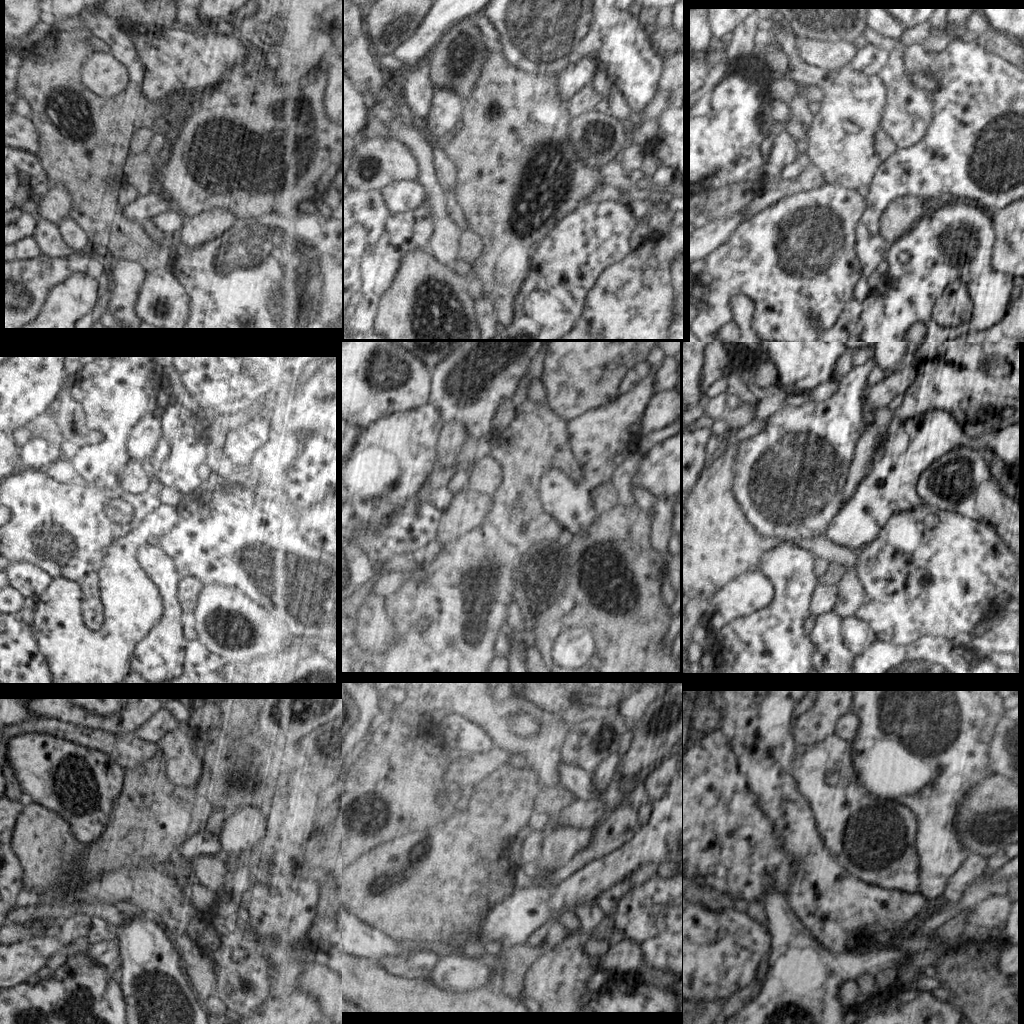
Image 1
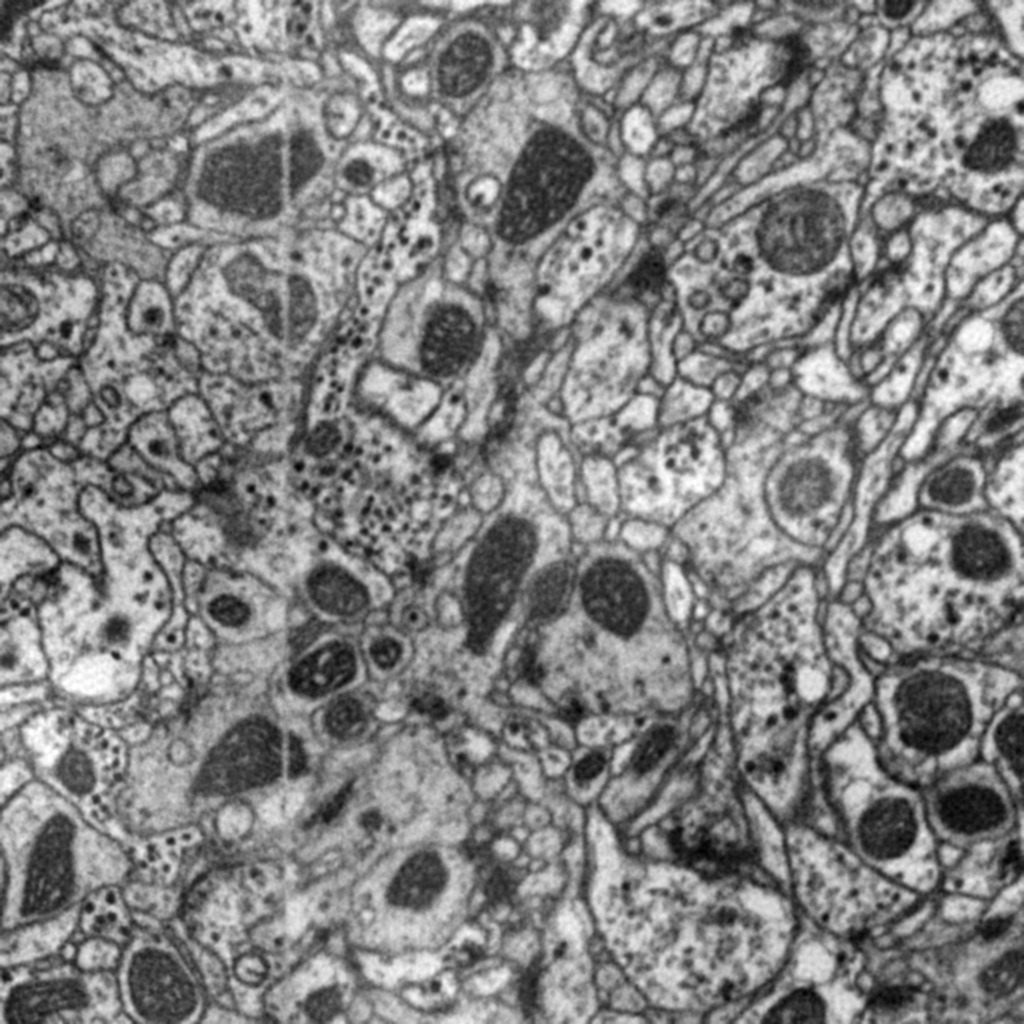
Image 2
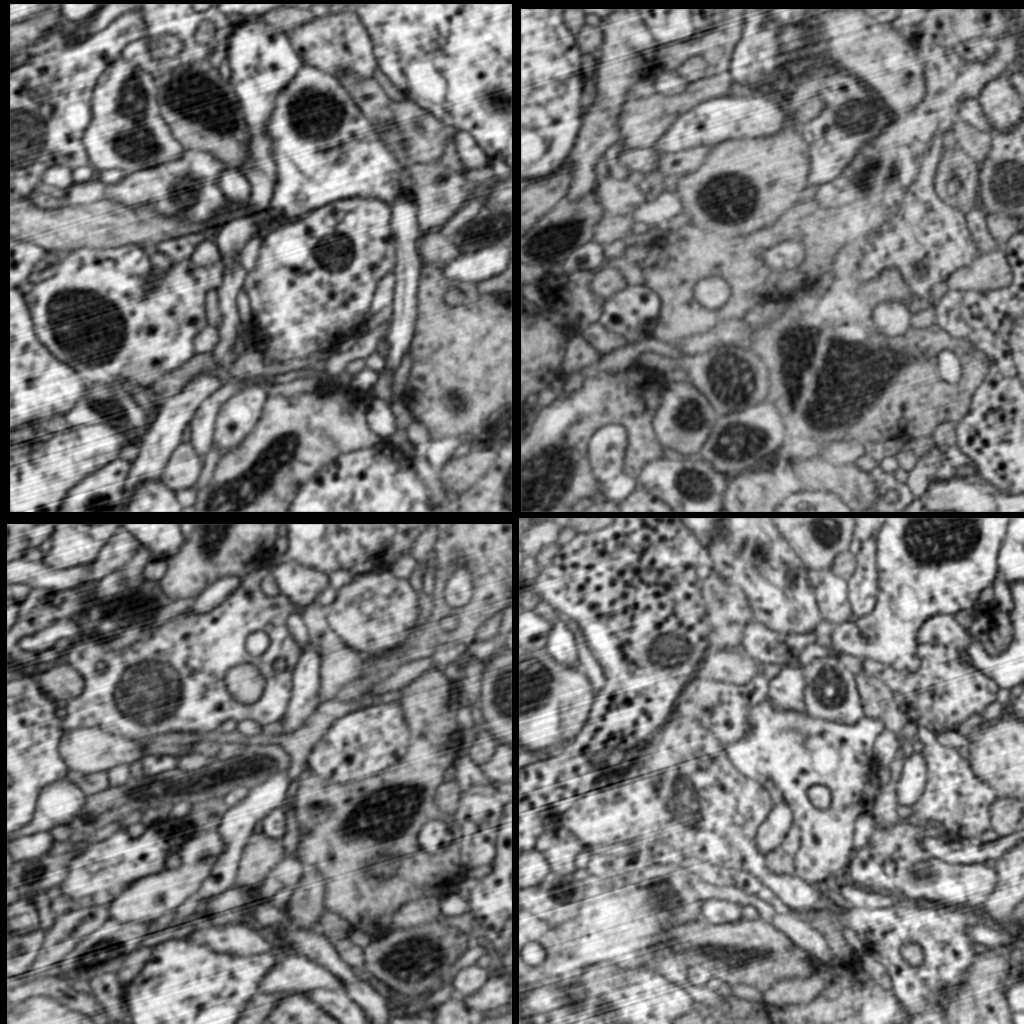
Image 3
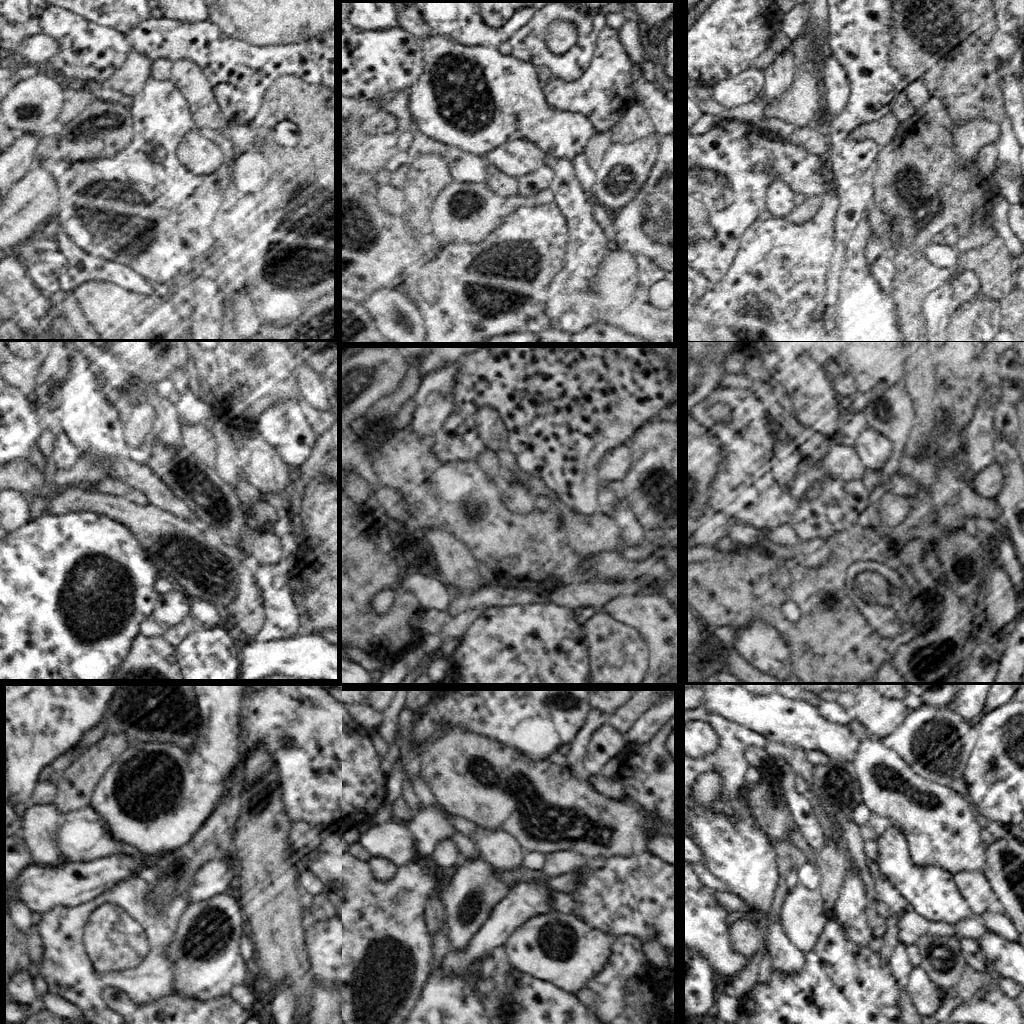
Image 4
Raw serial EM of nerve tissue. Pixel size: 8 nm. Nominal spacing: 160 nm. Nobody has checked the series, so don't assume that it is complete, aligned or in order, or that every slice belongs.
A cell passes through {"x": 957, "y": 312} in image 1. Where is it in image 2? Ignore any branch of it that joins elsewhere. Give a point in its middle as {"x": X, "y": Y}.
{"x": 994, "y": 248}

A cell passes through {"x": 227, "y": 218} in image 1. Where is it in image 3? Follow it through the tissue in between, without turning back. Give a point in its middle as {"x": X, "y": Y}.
{"x": 771, "y": 834}

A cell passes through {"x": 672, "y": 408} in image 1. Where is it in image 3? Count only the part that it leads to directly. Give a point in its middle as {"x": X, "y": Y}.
{"x": 300, "y": 584}

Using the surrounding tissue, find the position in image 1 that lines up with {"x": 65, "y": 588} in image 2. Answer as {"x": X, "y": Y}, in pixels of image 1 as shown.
{"x": 59, "y": 603}

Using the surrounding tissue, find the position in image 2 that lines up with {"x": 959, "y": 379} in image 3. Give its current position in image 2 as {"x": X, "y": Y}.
{"x": 144, "y": 789}

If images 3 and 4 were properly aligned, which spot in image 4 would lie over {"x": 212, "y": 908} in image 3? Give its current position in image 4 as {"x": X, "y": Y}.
{"x": 940, "y": 761}

